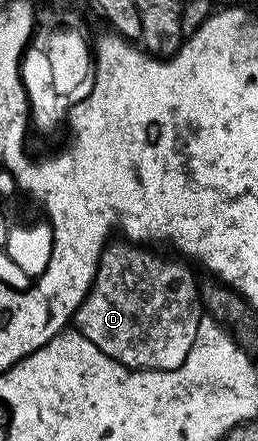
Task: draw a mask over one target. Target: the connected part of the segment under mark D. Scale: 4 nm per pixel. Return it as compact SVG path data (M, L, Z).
M135 243L122 244L108 244L99 256L99 263L93 269L95 278L91 281L91 290L83 302L78 302L75 310L74 328L85 335L93 347L105 351L105 355L130 369L169 371L181 367L181 363L185 363L185 355L189 355L197 339L201 316L200 286L195 286L195 277L186 269L188 266L182 260L166 261L150 253L147 250L150 248Z

